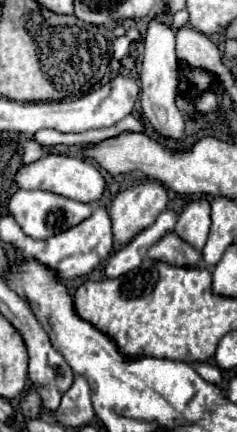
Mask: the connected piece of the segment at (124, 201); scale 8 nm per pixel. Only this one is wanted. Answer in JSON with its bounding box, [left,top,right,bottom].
[110,181,168,245]

